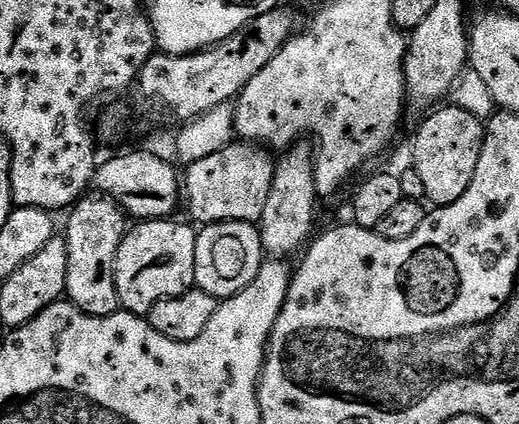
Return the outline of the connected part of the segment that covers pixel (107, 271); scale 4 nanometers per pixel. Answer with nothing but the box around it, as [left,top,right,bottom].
[63,195,126,317]

